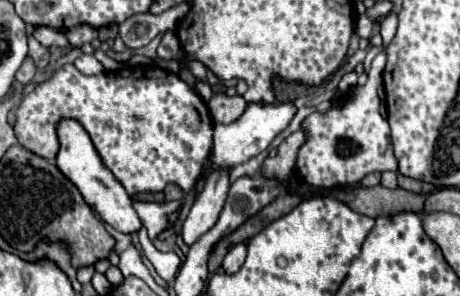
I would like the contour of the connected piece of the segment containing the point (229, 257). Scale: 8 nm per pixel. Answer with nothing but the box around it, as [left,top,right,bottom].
[223,243,247,273]

